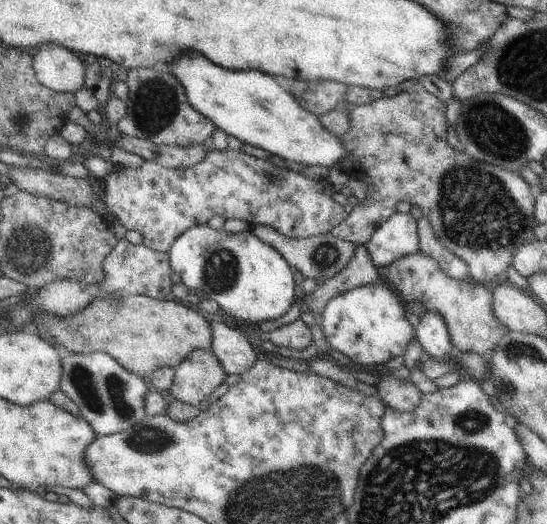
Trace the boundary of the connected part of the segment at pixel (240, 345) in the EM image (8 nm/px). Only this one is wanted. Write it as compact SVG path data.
M210 321L212 327L212 353L216 355L227 376L241 376L250 371L258 355L246 337L236 329L218 321Z

